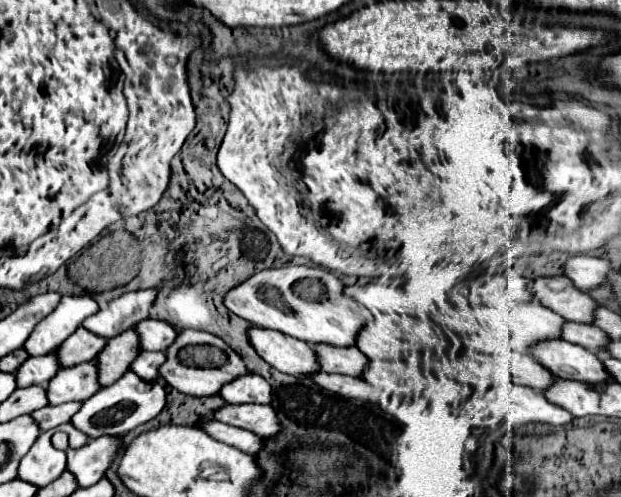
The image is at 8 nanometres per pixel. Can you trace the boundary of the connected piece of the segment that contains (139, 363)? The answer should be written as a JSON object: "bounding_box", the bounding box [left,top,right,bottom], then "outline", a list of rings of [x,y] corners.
{"bounding_box":[129,352,163,380],"outline":[[[141,352],[129,366],[131,372],[135,372],[141,380],[155,380],[157,378],[157,368],[163,364],[163,352]]]}

